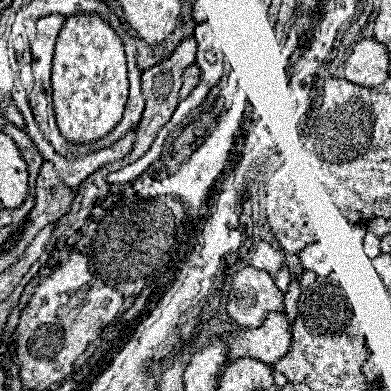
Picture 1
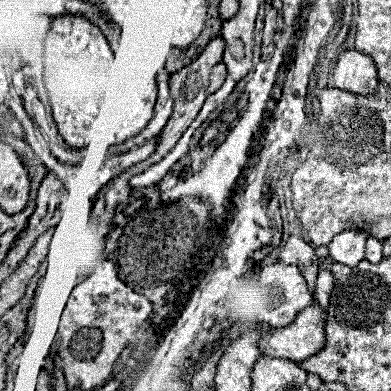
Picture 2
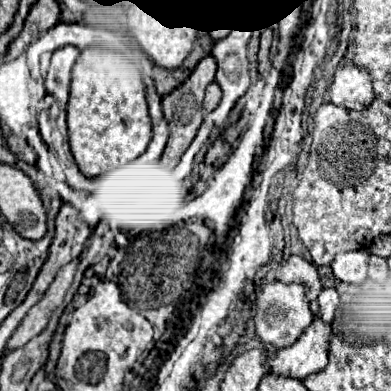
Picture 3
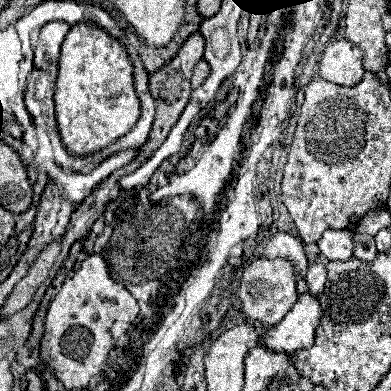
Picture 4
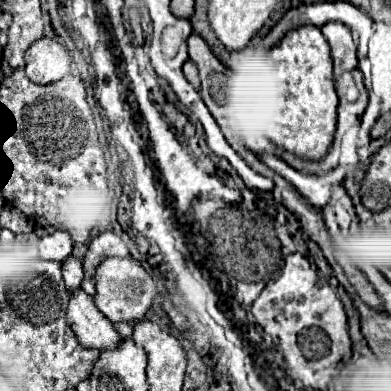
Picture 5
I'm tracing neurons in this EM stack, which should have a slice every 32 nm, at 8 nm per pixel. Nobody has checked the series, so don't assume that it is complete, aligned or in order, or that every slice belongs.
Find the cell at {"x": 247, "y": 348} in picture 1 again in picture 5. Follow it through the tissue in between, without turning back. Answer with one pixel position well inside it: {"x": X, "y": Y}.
{"x": 92, "y": 330}

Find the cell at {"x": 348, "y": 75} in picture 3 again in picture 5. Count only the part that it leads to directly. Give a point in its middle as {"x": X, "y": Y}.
{"x": 45, "y": 61}

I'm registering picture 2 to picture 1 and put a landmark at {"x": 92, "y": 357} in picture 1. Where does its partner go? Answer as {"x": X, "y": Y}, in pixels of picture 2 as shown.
{"x": 131, "y": 356}

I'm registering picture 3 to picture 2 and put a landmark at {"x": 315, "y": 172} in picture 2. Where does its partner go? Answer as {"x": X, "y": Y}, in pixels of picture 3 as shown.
{"x": 312, "y": 191}

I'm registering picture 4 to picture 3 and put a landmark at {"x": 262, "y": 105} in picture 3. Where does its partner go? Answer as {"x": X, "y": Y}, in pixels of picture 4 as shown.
{"x": 251, "y": 82}

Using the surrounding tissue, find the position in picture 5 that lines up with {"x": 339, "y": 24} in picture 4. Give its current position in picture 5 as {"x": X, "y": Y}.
{"x": 51, "y": 24}

